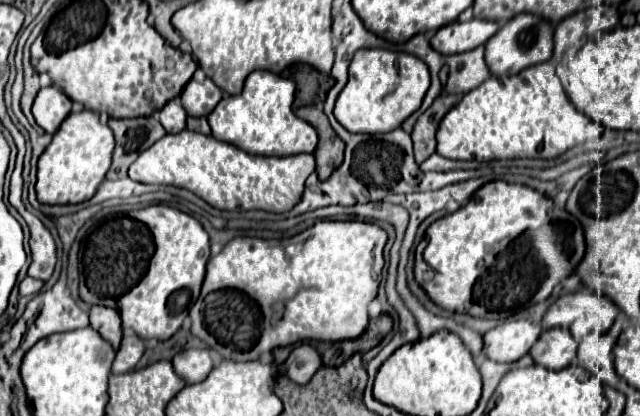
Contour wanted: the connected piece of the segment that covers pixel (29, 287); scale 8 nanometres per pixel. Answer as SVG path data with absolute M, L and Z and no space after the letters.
M26 276L26 278L20 282L20 294L22 294L22 296L28 296L28 294L38 294L38 292L40 292L40 288L42 288L42 284L44 284L42 280Z

